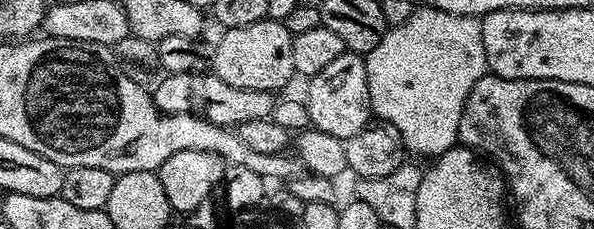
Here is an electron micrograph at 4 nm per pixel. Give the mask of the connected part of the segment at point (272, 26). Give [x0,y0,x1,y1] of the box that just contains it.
[211,18,297,92]

